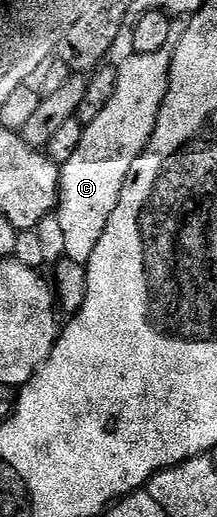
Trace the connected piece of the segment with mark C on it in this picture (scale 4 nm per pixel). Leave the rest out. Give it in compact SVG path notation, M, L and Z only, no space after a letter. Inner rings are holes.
M174 25L159 53L130 54L129 59L122 61L121 67L116 68L117 80L111 101L107 101L103 113L99 113L95 121L84 124L79 149L75 149L71 161L60 164L61 197L55 214L59 225L63 225L67 240L65 258L71 261L86 265L91 261L91 253L95 253L95 245L99 237L103 237L111 213L115 213L127 173L131 173L131 165L135 165L143 149L147 149L151 133L155 133L159 109L167 97L169 74L181 32L182 28Z

